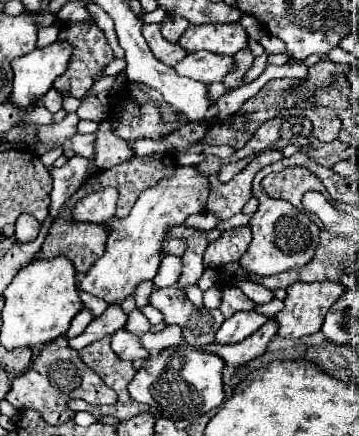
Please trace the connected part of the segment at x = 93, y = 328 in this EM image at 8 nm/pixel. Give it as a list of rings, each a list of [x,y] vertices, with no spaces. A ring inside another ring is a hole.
[[[113,304],[113,306],[109,306],[99,318],[95,318],[95,320],[87,326],[87,330],[85,330],[83,334],[79,334],[77,338],[73,338],[73,340],[71,340],[71,346],[73,346],[75,350],[81,350],[81,348],[85,348],[87,344],[91,344],[91,342],[95,342],[95,340],[99,340],[99,338],[103,338],[103,336],[113,336],[119,328],[125,326],[125,322],[127,322],[127,316],[123,314],[121,306],[119,306],[119,304]]]

